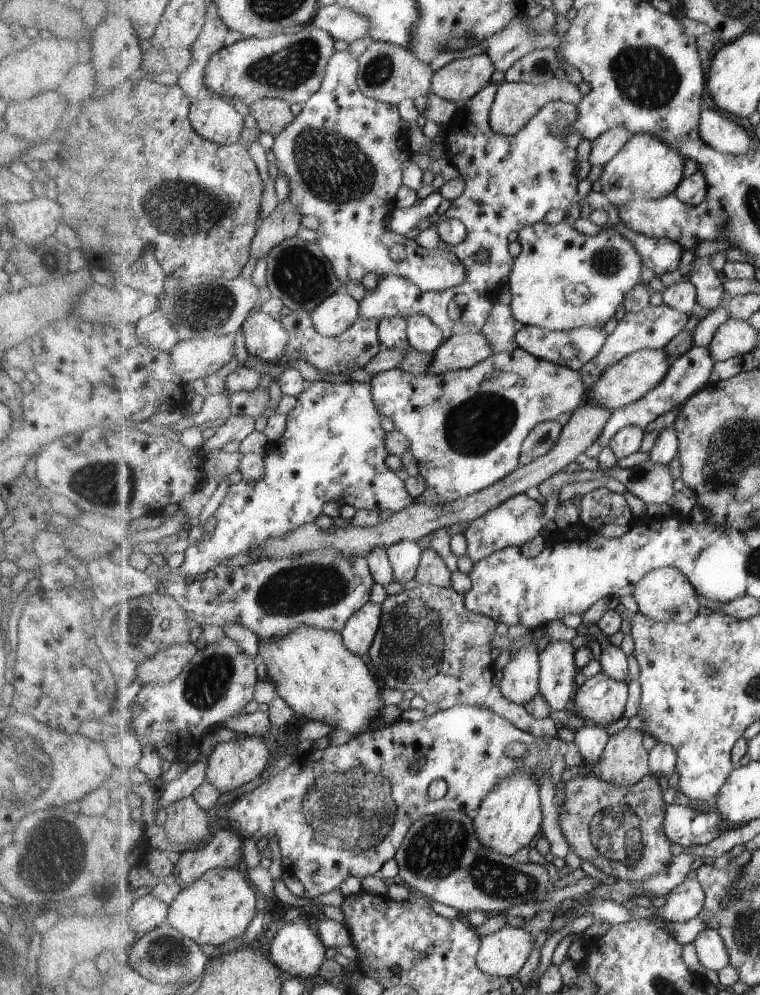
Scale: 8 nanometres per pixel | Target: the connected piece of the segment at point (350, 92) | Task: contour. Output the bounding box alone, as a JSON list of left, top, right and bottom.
[272,51,466,291]

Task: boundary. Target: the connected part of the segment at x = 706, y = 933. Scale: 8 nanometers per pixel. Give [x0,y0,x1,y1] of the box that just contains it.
[693,927,730,973]

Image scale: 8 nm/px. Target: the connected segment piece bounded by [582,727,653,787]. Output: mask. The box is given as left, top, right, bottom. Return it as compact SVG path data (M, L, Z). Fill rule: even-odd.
M625 727L611 735L602 759L595 765L585 764L599 778L620 787L630 787L653 774L650 751L643 744L643 730Z

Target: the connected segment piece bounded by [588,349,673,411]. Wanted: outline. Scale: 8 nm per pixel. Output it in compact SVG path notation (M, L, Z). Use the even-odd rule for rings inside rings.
M643 349L634 352L602 374L590 390L588 402L601 405L610 411L626 407L653 390L670 372L671 365L673 358L665 349Z

